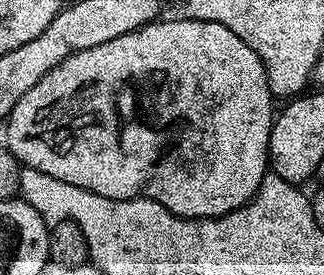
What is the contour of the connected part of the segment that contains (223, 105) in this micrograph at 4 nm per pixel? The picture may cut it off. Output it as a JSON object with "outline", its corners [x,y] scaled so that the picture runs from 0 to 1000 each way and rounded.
{"outline":[[[571,73],[466,76],[460,91],[435,91],[395,127],[370,127],[370,142],[247,185],[148,258],[148,273],[136,273],[136,287],[123,287],[123,302],[111,302],[111,316],[99,316],[99,331],[86,331],[56,378],[52,582],[83,611],[136,622],[136,636],[160,636],[160,651],[198,651],[198,665],[222,665],[222,680],[259,680],[321,724],[392,731],[410,716],[466,716],[549,789],[688,789],[765,742],[793,709],[809,655],[824,644],[833,593],[833,480],[852,422],[852,356],[833,335],[821,247],[802,200],[790,200],[790,185],[778,185],[778,171],[765,171],[741,127],[704,113],[691,84]]]}

